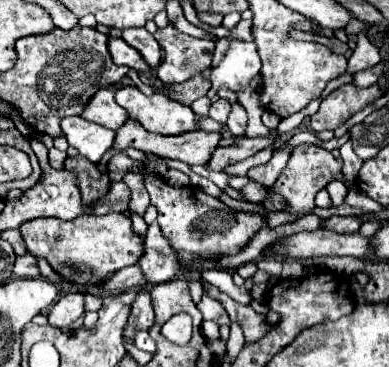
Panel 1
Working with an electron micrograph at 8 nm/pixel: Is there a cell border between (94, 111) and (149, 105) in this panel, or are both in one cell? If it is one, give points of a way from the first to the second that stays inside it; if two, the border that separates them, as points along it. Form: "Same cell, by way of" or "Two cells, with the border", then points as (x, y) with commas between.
Two cells, with the border (114, 88), (115, 100), (123, 108), (125, 108), (125, 110), (127, 110), (130, 117)

